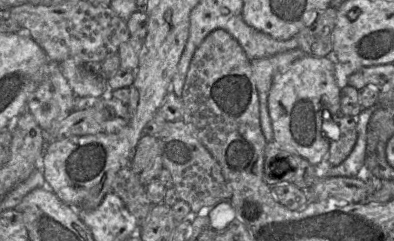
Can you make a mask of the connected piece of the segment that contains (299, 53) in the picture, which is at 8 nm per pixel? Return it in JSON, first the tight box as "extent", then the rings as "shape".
{"extent":[252,48,307,142],"shape":[[[300,48],[288,50],[270,57],[252,59],[253,78],[259,93],[260,124],[267,142],[274,140],[273,128],[268,108],[268,96],[275,76],[286,70],[296,60],[307,54]]]}

